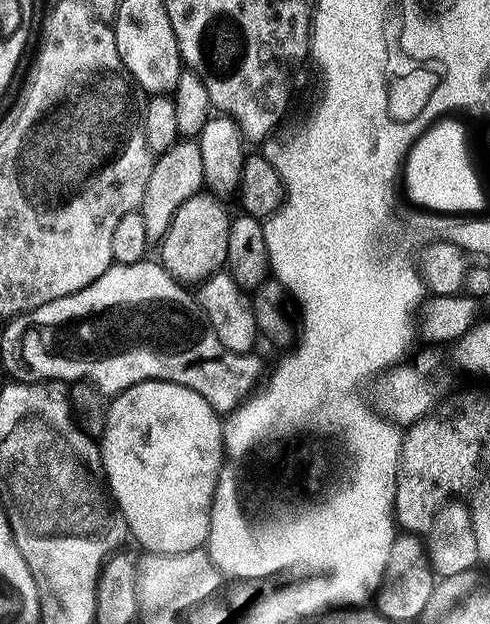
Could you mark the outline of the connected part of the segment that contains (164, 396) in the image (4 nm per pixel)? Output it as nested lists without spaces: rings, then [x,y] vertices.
[[[142,381],[137,385],[132,385],[129,389],[122,390],[116,396],[111,398],[110,404],[106,409],[106,420],[104,422],[104,435],[102,438],[102,473],[106,478],[107,488],[111,492],[111,498],[114,500],[121,516],[124,517],[128,525],[128,532],[141,545],[141,550],[149,553],[165,553],[174,555],[175,553],[189,553],[195,549],[201,548],[208,537],[208,532],[212,529],[214,518],[212,515],[212,501],[215,500],[218,490],[221,488],[220,472],[224,469],[226,463],[224,448],[224,426],[222,424],[221,414],[198,395],[198,391],[190,391],[190,387],[182,387],[178,383],[169,381]]]

